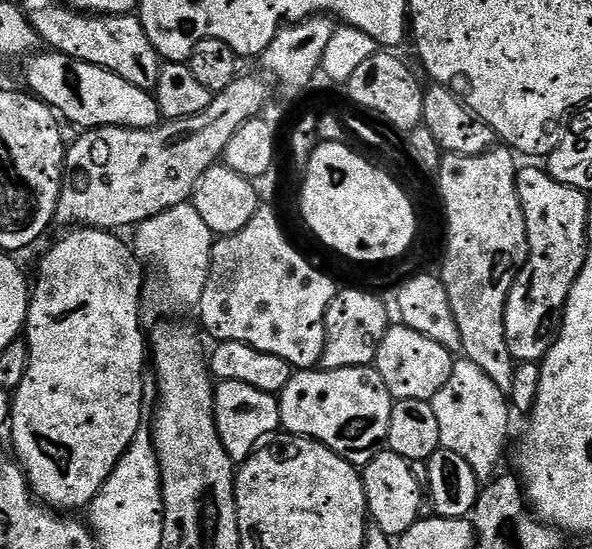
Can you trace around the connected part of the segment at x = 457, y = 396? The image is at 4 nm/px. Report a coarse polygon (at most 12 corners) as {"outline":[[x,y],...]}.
{"outline":[[460,357],[430,402],[441,448],[497,474],[510,403]]}

